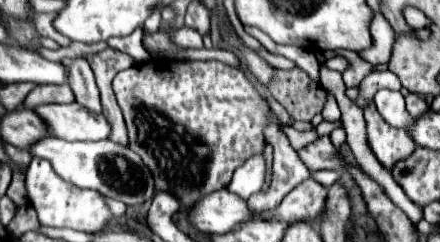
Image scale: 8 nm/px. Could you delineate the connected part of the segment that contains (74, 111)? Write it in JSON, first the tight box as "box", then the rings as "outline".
{"box":[36,105,110,141],"outline":[[[42,105],[36,109],[48,121],[52,133],[64,141],[102,141],[110,137],[110,123],[98,115],[90,113],[82,105]]]}

